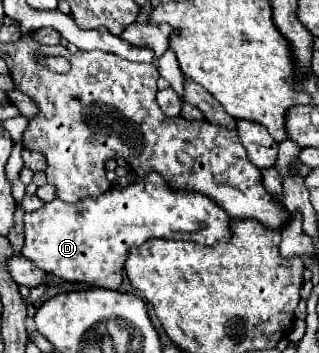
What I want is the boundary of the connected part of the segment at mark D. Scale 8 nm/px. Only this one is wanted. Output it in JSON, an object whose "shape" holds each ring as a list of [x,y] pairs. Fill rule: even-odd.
{"shape":[[[152,173],[148,177],[138,177],[134,185],[128,185],[124,189],[112,187],[108,193],[94,199],[82,199],[78,203],[64,203],[60,199],[54,199],[46,203],[42,209],[24,215],[24,235],[26,241],[22,255],[42,271],[66,281],[86,283],[104,289],[118,289],[122,283],[122,267],[130,247],[142,245],[152,237],[184,239],[202,245],[228,243],[230,229],[228,215],[214,201],[206,199],[200,193],[176,193],[164,183],[160,175]]]}

